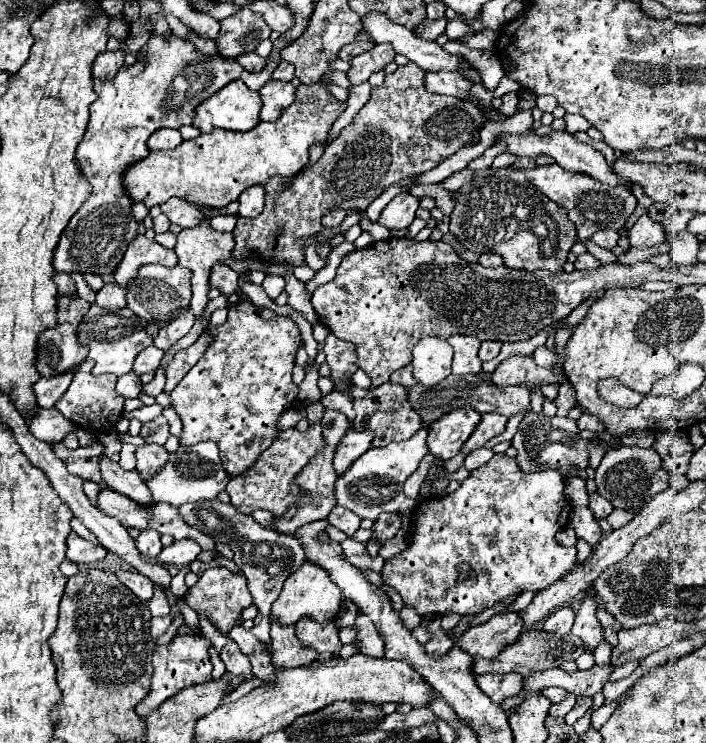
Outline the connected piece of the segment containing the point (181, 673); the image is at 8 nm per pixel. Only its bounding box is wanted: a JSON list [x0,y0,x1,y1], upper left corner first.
[135,634,213,716]

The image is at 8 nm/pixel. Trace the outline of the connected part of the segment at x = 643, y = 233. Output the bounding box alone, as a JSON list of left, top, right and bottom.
[629,214,665,248]

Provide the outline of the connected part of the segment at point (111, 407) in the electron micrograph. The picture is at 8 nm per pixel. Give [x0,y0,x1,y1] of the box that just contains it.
[55,360,123,432]

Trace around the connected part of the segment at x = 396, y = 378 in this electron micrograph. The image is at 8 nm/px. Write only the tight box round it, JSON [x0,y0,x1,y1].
[389,364,415,388]

